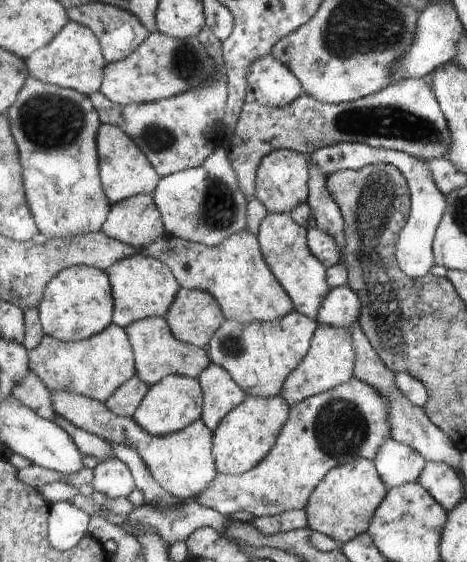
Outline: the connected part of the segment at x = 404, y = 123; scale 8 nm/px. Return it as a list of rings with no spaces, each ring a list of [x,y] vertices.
[[[410,78],[391,84],[371,97],[341,104],[323,103],[309,93],[301,95],[287,107],[246,103],[237,125],[236,138],[227,146],[227,151],[241,191],[251,202],[257,195],[261,163],[273,151],[288,148],[308,156],[319,149],[348,142],[403,151],[421,160],[441,159],[449,156],[451,133],[434,91],[423,78]]]

